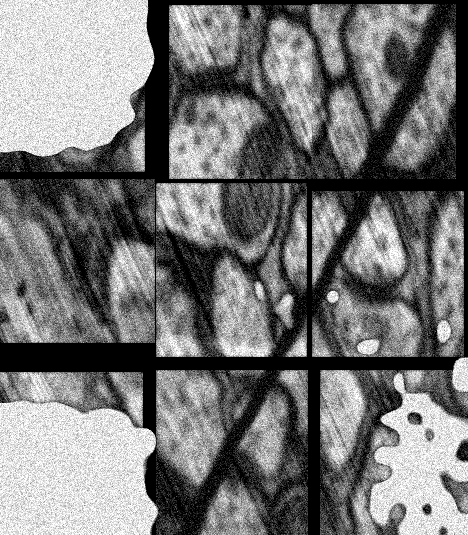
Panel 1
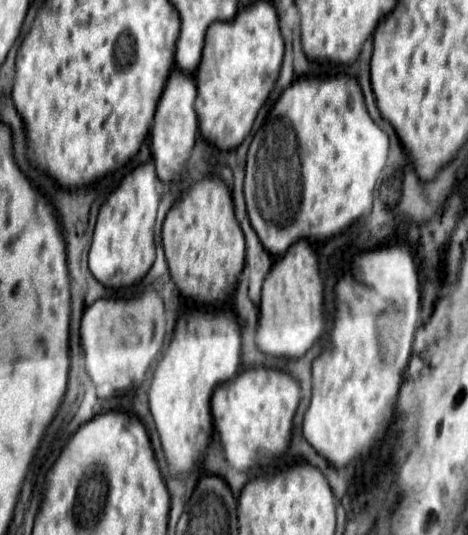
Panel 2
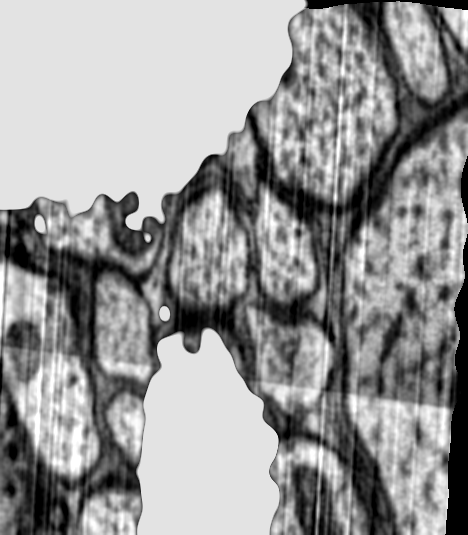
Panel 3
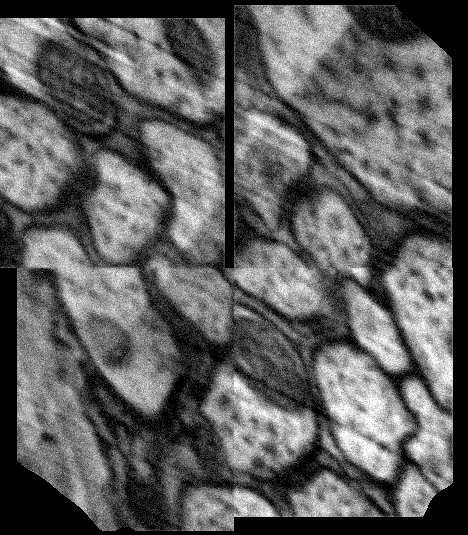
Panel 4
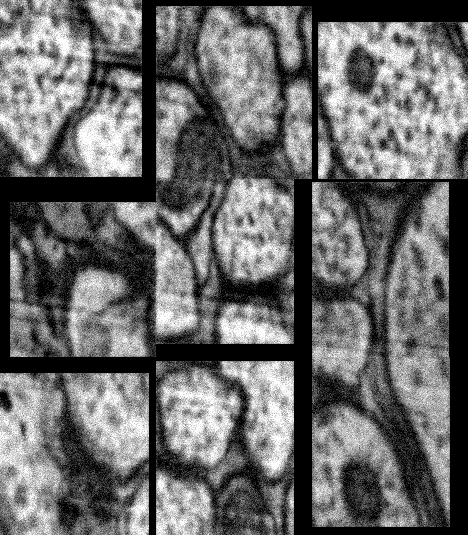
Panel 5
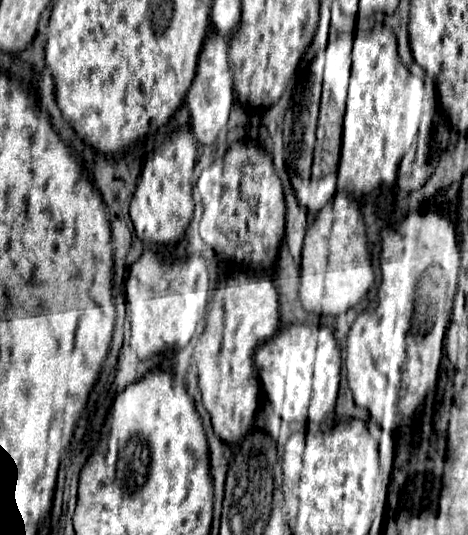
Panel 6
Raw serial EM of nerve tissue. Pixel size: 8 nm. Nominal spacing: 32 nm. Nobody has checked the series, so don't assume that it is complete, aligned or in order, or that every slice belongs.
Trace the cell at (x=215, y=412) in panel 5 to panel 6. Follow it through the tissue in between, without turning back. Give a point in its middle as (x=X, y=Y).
(x=298, y=368)

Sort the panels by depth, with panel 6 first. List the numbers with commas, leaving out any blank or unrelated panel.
6, 5, 2, 1, 4, 3

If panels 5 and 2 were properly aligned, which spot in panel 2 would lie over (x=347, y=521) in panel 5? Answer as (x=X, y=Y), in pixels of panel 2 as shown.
(x=105, y=532)

